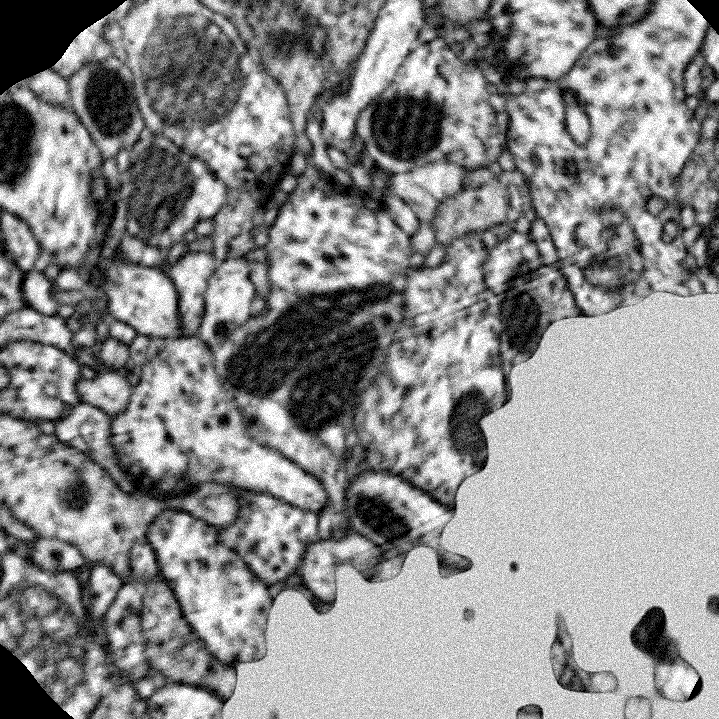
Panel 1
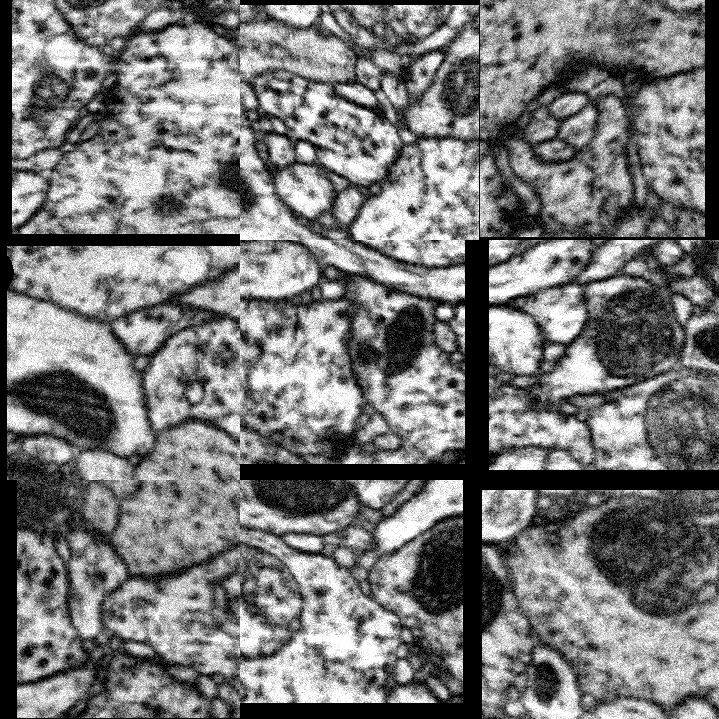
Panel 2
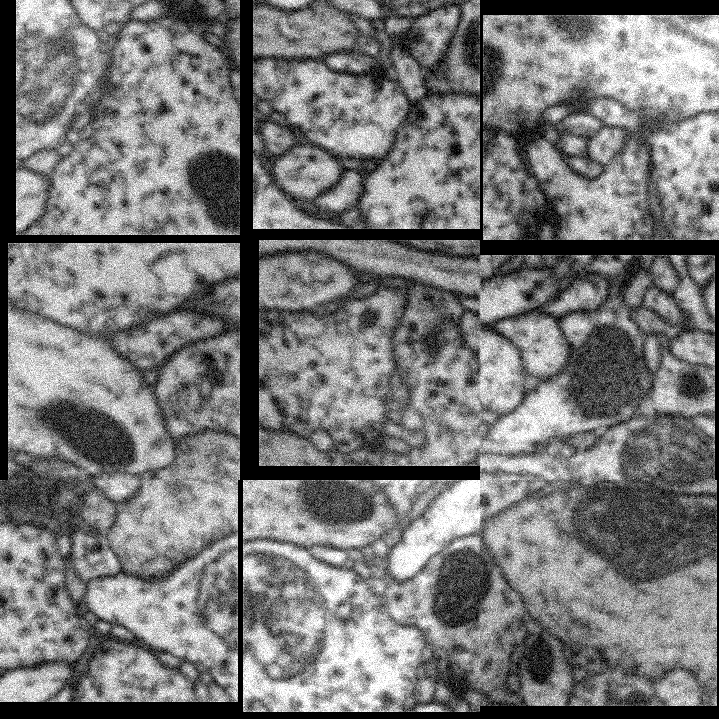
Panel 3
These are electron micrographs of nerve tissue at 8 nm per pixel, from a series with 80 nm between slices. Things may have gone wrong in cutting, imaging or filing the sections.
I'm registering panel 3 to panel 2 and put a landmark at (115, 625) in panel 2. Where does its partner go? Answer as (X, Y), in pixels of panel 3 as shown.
(107, 609)

